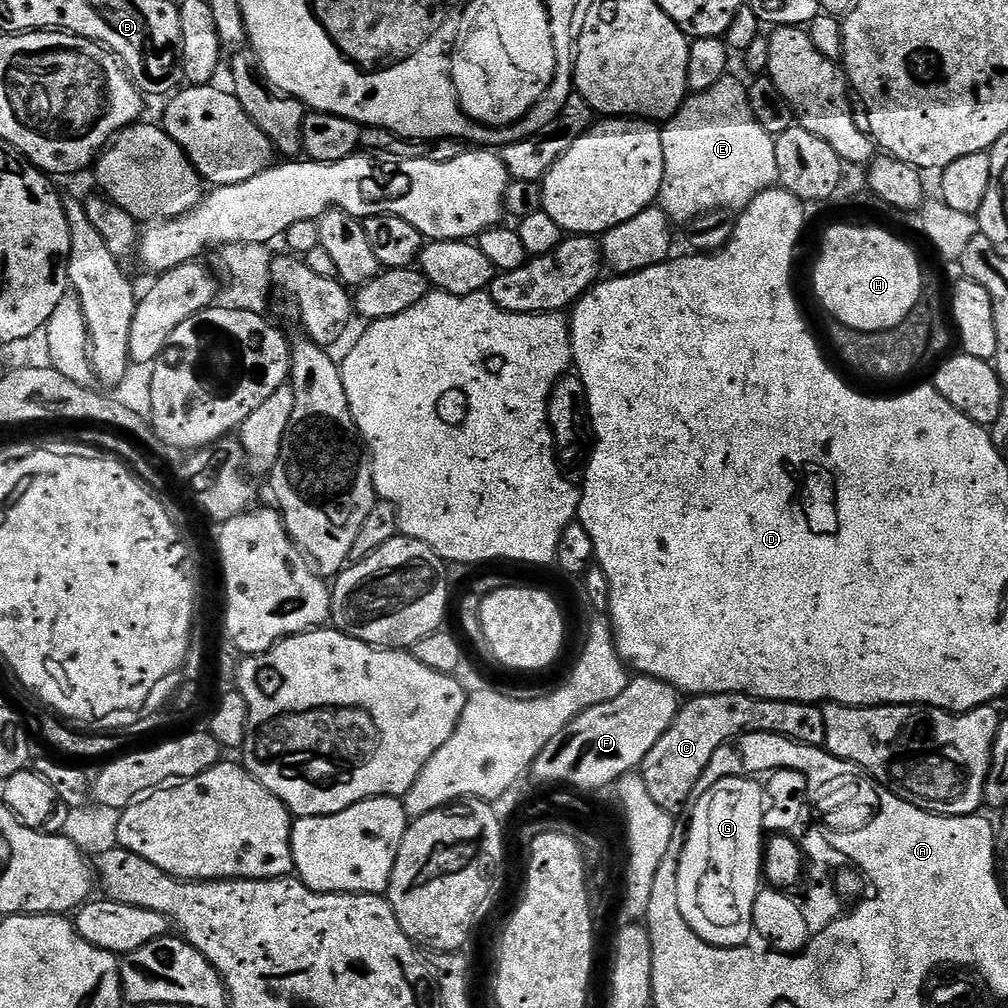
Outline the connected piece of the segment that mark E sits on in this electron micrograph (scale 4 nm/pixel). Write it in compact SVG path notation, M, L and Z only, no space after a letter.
M725 78L718 81L714 86L710 86L710 90L705 92L697 92L689 95L681 104L676 113L672 115L672 119L667 121L660 128L660 137L662 138L662 158L664 159L664 177L662 178L662 186L660 187L660 195L658 197L659 207L664 209L664 213L674 222L690 222L695 216L701 212L714 212L717 210L728 210L728 207L743 209L744 205L750 203L758 193L764 188L773 187L778 180L778 162L776 161L776 141L774 136L763 129L755 120L754 114L751 112L750 102L748 101L748 89L745 81L740 78Z

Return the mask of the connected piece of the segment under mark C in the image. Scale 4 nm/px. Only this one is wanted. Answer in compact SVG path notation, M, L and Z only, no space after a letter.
M737 692L693 696L681 707L666 734L662 734L658 742L654 742L650 754L646 754L644 763L638 769L638 775L646 782L650 798L654 798L654 802L658 802L664 812L679 813L679 808L693 799L694 786L698 786L702 770L710 766L714 750L725 747L745 732L778 734L797 740L799 744L818 748L824 742L824 713L815 704L756 700L752 696L743 696Z

